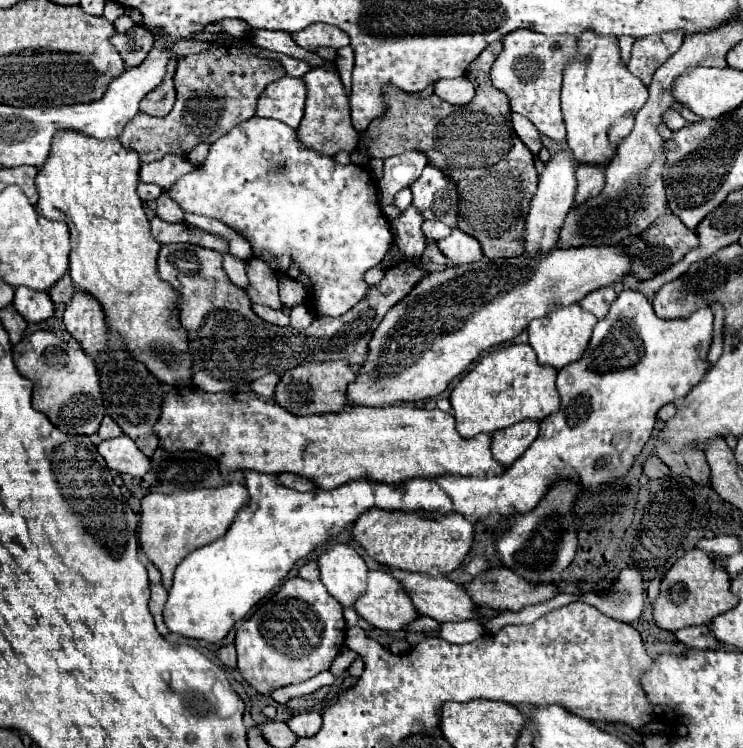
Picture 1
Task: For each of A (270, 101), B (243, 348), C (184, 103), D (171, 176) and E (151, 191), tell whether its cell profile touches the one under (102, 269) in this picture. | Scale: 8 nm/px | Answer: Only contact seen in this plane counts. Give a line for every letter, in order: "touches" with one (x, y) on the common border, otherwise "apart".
A: apart
B: touches (167, 281)
C: touches (130, 150)
D: touches (138, 172)
E: touches (138, 193)

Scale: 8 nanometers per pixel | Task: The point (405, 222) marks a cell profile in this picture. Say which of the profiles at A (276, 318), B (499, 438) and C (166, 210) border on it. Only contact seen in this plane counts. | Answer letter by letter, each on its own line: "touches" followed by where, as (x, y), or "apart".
A: apart
B: apart
C: apart

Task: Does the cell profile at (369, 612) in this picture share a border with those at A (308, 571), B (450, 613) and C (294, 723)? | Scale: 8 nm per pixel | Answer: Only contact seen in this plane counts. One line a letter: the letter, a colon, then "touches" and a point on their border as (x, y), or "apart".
A: apart
B: touches (405, 589)
C: apart

